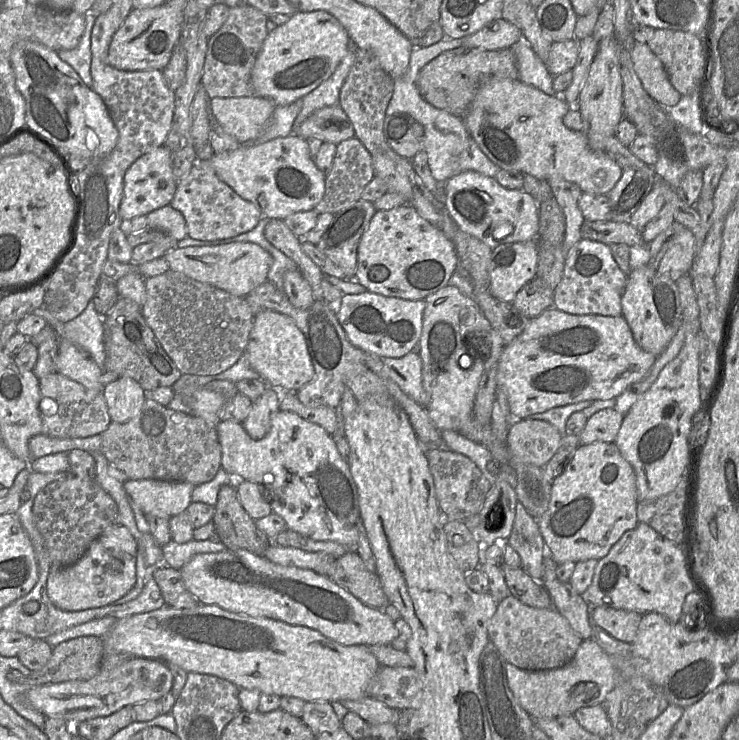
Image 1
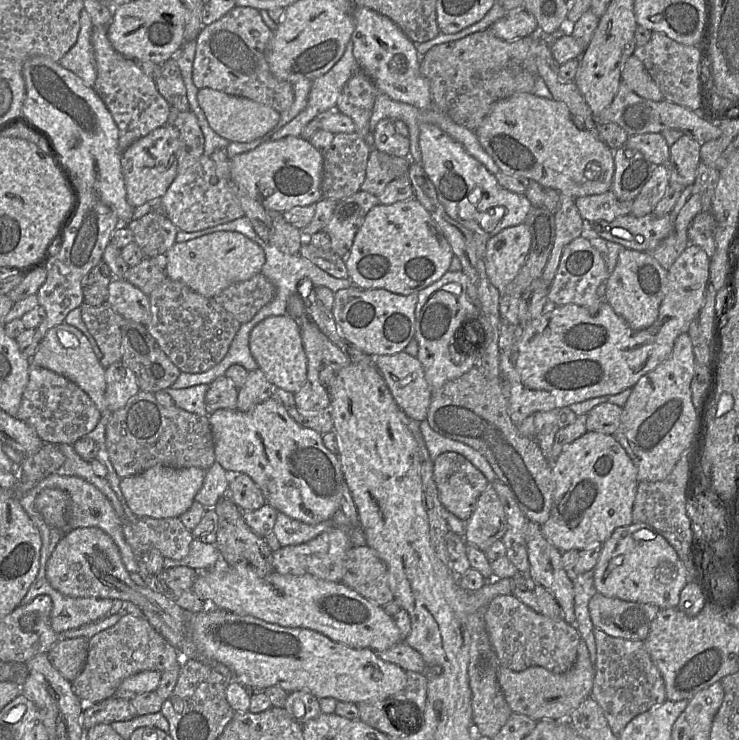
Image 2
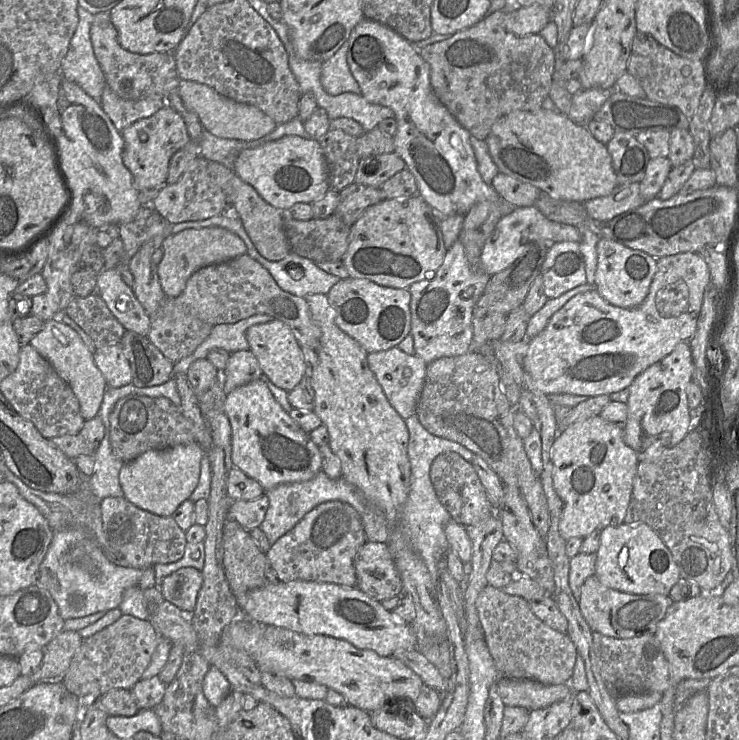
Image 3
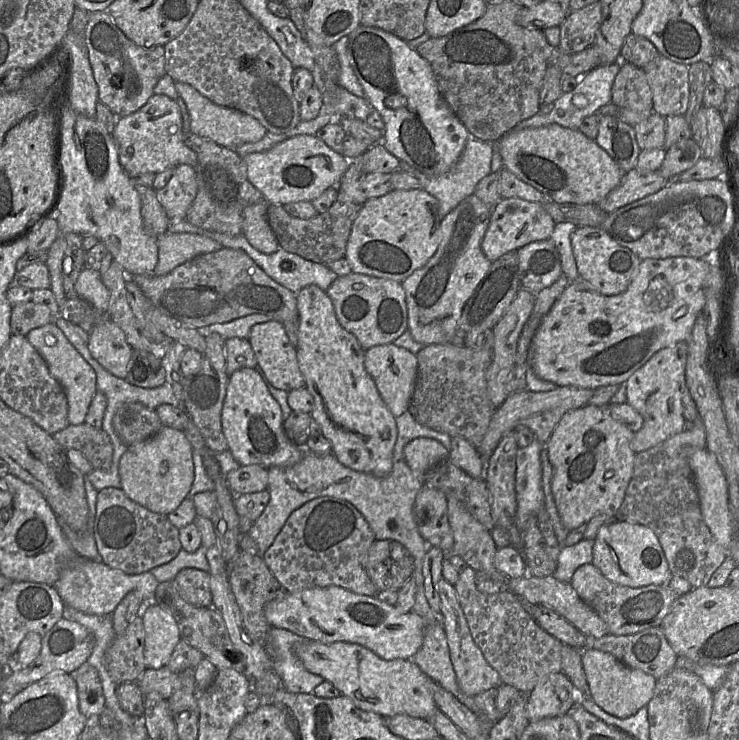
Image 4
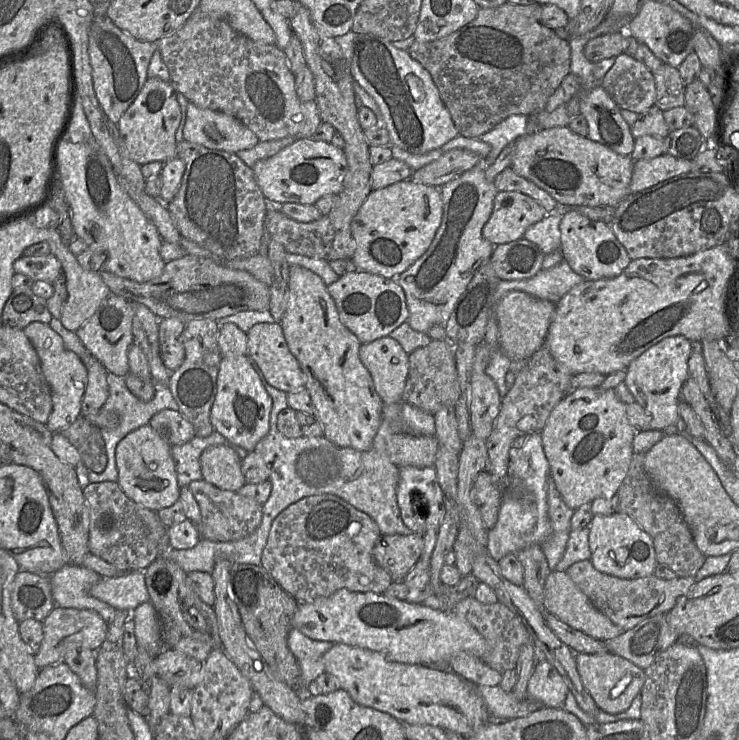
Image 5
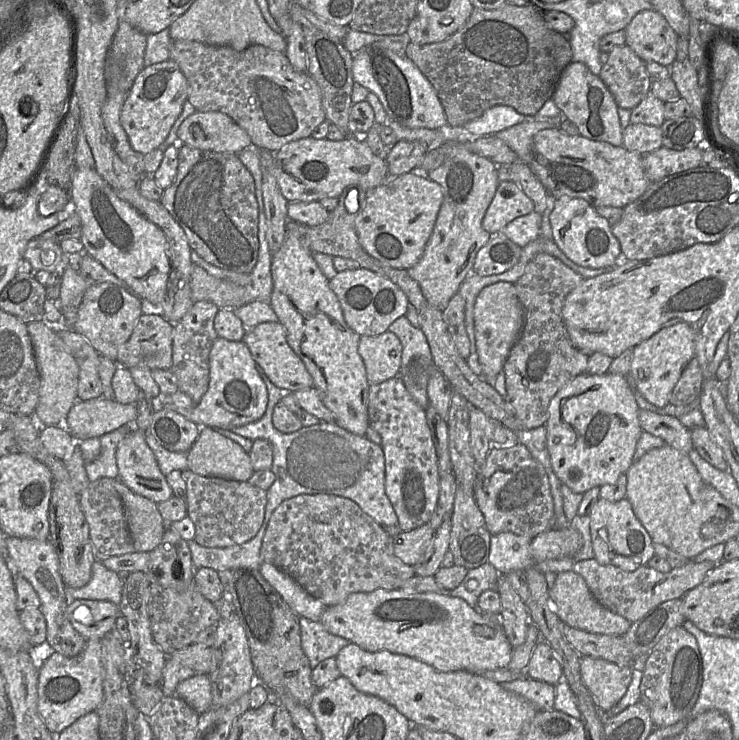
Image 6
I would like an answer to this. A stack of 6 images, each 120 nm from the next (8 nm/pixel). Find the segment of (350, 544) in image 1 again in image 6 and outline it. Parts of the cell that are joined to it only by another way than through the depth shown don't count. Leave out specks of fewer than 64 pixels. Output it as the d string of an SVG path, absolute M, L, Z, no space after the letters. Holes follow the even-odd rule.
M217 337L209 356L210 381L207 392L193 408L167 404L163 410L171 410L183 415L199 426L209 426L232 430L259 420L265 413L268 403L266 385L255 368L249 348L243 341L229 341Z

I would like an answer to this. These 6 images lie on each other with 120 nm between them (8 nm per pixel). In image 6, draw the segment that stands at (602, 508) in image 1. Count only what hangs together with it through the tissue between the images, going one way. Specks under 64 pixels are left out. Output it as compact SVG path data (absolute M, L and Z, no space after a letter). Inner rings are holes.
M582 373L564 385L551 399L546 426L547 449L552 469L562 484L573 492L584 494L593 487L614 484L632 465L636 444L643 432L639 422L639 406L626 376L605 373Z

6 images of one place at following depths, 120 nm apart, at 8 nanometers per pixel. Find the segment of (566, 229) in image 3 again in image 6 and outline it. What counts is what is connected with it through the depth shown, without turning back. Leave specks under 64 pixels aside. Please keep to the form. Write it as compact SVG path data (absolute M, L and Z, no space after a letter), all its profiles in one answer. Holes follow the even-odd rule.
M511 181L499 182L495 195L484 215L482 227L491 235L515 218L534 212L533 201Z

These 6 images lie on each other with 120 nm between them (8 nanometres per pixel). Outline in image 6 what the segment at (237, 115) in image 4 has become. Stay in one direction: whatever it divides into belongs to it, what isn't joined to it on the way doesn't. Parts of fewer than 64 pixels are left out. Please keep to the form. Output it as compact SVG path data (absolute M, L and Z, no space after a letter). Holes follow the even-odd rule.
M195 111L180 125L177 136L179 144L189 145L205 151L239 153L245 148L253 148L248 133L222 112Z

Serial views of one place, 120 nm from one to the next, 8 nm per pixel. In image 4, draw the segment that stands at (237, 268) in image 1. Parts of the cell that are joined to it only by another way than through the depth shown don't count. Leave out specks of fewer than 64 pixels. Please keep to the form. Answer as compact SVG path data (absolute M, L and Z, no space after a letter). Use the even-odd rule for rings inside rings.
M165 233L158 237L158 263L153 271L157 276L170 273L177 266L202 254L214 252L223 248L215 240L192 233Z

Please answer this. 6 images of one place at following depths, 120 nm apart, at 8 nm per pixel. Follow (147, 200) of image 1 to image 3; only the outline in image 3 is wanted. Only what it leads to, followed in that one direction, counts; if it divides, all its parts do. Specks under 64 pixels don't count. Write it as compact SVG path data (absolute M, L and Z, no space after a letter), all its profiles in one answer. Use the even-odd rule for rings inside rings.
M169 105L148 118L134 122L121 131L121 136L124 141L122 160L138 191L164 186L171 158L190 141L183 118Z

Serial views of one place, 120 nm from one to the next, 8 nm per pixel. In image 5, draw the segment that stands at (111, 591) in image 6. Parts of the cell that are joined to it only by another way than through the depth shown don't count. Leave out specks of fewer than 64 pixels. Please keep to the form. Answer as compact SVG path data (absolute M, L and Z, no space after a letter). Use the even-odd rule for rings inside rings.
M66 564L50 577L55 607L93 610L109 627L116 609L89 594L91 587L101 579L98 573L88 568Z

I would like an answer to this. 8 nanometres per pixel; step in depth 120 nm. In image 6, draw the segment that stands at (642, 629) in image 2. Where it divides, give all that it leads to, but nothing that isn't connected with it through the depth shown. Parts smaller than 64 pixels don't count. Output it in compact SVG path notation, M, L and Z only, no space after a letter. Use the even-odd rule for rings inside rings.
M592 558L575 562L572 571L583 577L590 592L602 606L633 623L661 603L682 598L701 584L715 566L712 562L696 562L689 559L684 566L672 568L667 573L661 573L648 566L629 572L613 565L601 565Z

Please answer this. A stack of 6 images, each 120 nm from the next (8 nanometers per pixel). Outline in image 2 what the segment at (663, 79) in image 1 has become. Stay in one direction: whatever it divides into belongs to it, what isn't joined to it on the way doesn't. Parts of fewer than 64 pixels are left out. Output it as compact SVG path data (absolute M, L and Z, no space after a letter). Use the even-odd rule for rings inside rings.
M634 54L627 59L622 68L621 81L642 98L656 102L664 100L659 86L652 79L642 61Z

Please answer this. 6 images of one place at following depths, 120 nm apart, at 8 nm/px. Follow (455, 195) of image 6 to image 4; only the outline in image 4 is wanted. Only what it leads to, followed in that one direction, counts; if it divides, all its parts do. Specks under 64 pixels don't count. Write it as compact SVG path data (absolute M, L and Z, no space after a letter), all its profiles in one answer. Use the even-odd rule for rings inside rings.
M475 194L466 197L441 219L441 241L434 255L402 282L408 330L424 346L451 343L457 334L462 309L492 264L481 248L491 213L492 208Z

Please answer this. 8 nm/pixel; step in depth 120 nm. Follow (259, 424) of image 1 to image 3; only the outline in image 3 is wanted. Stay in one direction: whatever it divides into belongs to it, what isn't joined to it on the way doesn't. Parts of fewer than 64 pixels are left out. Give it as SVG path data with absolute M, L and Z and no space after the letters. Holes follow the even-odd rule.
M251 350L231 353L224 374L224 390L227 395L242 385L262 379L263 376L259 362Z

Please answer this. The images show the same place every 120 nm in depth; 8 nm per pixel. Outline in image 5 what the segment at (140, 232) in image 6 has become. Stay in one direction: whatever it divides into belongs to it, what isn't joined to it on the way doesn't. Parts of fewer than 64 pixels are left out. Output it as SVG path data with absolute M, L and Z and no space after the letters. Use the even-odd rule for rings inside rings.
M65 134L58 151L60 183L71 208L71 220L75 237L86 242L88 249L106 255L103 269L136 282L149 282L159 277L166 263L161 257L163 240L154 224L145 216L139 206L129 197L118 183L112 163L95 142L73 143Z

